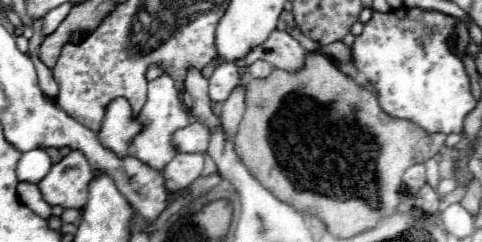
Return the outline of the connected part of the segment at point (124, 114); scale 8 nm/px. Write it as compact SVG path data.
M116 98L106 108L102 130L98 132L98 136L106 148L116 152L118 156L128 156L130 142L134 134L138 134L138 130L142 130L142 126L136 118L132 118L130 104L124 98Z

